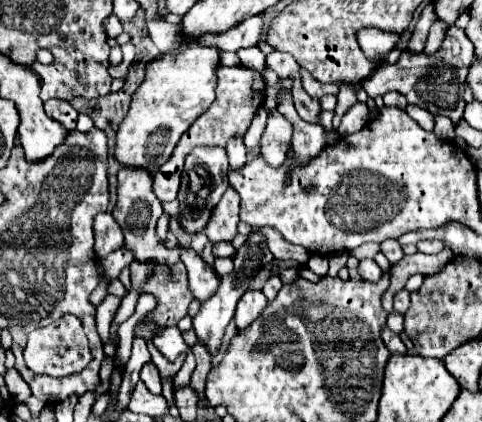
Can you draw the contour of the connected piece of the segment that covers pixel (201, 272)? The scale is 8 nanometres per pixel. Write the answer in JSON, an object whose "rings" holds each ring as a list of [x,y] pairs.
{"rings":[[[191,247],[183,249],[181,255],[185,267],[187,267],[187,277],[189,277],[189,289],[193,293],[193,297],[203,303],[209,297],[213,297],[213,293],[217,291],[217,277],[213,273],[213,269],[209,269],[205,265],[205,261],[201,259],[201,255],[197,255]]]}

